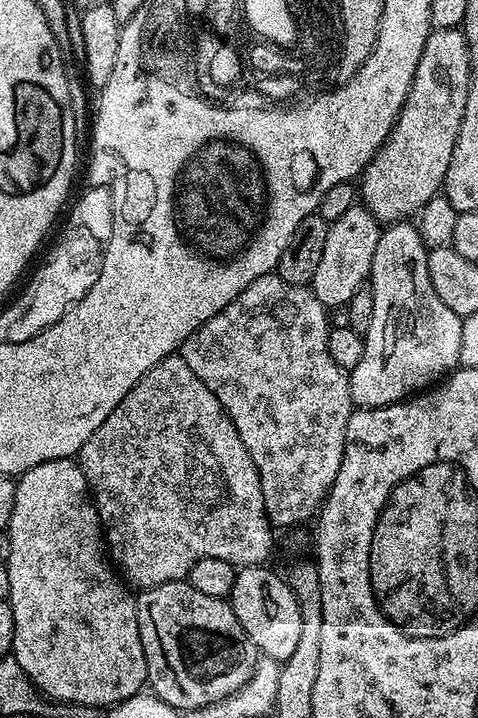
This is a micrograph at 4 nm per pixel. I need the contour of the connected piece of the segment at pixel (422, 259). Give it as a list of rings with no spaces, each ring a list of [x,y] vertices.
[[[408,222],[403,228],[404,264],[393,266],[392,284],[384,284],[378,288],[370,330],[363,333],[362,358],[348,378],[352,403],[356,408],[381,408],[387,404],[397,404],[399,400],[407,400],[413,394],[423,393],[445,379],[460,363],[462,317],[454,314],[454,310],[450,310],[450,306],[446,306],[446,302],[442,302],[442,298],[438,298],[434,290],[428,269],[430,249],[421,238],[419,227]]]

